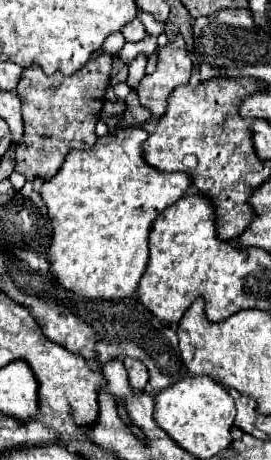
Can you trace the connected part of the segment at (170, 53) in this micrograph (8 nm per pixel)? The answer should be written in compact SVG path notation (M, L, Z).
M177 36L165 48L159 50L159 64L151 76L145 76L135 88L141 106L151 114L163 116L167 108L167 96L181 84L187 84L193 72L193 62L187 54L185 40Z

